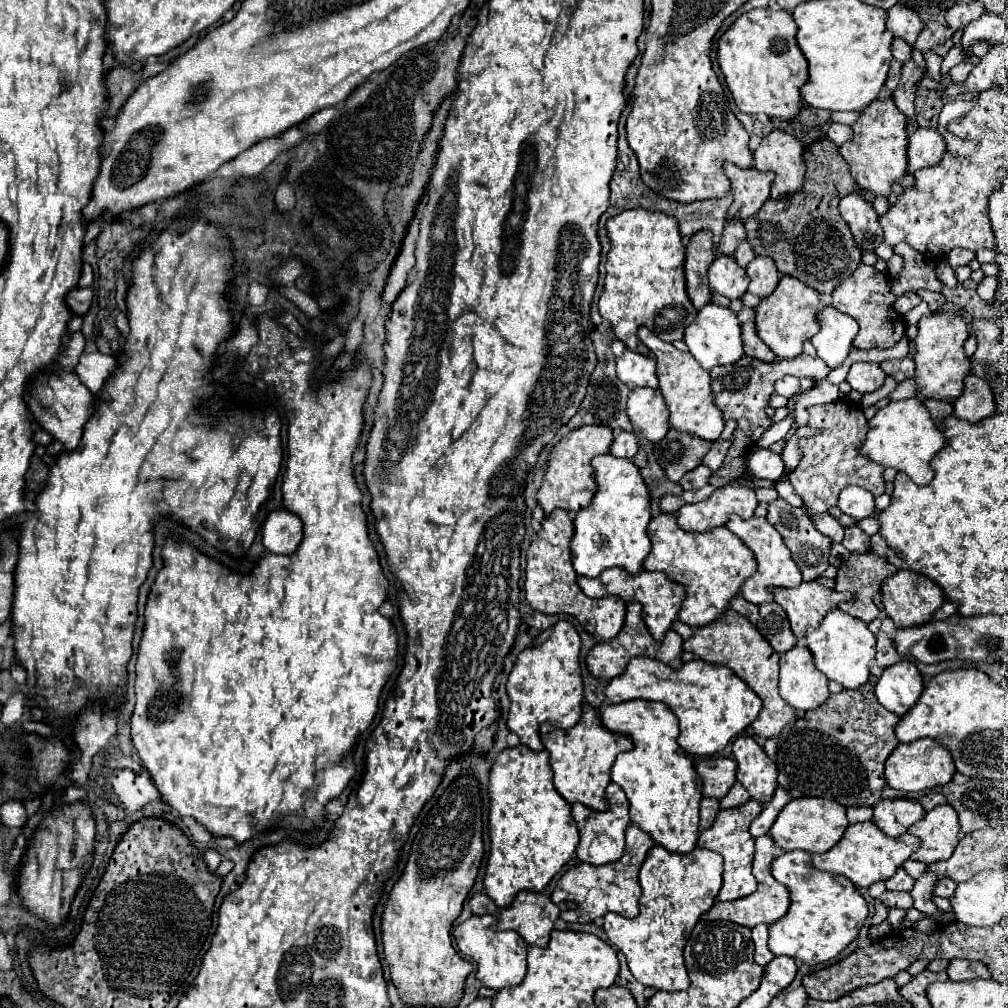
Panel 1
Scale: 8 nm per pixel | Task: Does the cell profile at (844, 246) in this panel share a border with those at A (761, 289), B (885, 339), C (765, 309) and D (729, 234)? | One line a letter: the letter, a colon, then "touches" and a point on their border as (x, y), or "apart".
A: touches (771, 259)
B: touches (844, 279)
C: touches (803, 283)
D: touches (745, 229)

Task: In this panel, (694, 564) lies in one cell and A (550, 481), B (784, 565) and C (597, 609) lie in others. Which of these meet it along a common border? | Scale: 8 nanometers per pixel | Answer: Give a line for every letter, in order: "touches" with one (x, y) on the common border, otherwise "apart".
A: apart
B: touches (751, 553)
C: apart

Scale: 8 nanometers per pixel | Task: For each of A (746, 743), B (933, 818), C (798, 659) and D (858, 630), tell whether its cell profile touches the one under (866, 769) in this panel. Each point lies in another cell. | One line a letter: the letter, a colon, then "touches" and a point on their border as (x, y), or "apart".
A: touches (776, 772)
B: apart
C: touches (817, 706)
D: touches (859, 686)

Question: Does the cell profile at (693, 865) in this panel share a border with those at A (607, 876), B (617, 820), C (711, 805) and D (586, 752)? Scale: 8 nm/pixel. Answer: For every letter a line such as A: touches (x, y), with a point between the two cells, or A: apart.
A: touches (641, 891)
B: apart
C: apart
D: apart

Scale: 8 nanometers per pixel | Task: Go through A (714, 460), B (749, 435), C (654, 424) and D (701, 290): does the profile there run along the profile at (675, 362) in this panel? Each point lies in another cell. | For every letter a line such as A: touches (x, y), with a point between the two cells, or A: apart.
A: touches (720, 433)
B: touches (713, 398)
C: touches (666, 406)
D: apart

